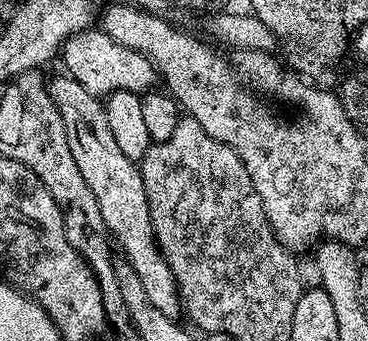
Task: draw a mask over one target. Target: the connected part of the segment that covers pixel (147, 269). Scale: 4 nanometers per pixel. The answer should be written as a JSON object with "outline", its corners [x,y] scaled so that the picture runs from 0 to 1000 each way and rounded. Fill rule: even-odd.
{"outline":[[[160,217],[149,235],[139,232],[130,255],[136,282],[152,299],[152,323],[163,323],[196,463],[207,487],[217,487],[228,534],[239,534],[250,569],[261,569],[261,592],[272,592],[272,628],[283,628],[283,663],[302,707],[318,736],[321,727],[332,736],[323,742],[353,771],[359,792],[370,792],[391,839],[391,862],[402,862],[402,886],[413,886],[435,921],[481,941],[489,927],[484,830],[429,730],[383,490],[367,472],[337,463],[337,449],[315,428],[304,381],[293,372],[288,320],[269,284],[239,276],[217,240],[177,217]]]}

